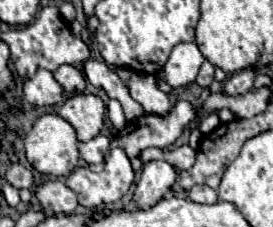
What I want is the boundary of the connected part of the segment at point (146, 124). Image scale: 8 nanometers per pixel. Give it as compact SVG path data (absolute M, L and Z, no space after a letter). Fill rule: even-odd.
M179 100L167 116L143 114L141 120L129 122L129 126L115 134L111 146L123 148L129 158L141 154L143 148L167 148L171 146L181 130L195 118L195 108L187 100Z

